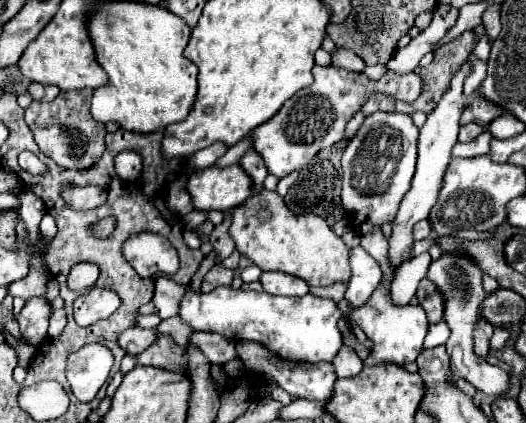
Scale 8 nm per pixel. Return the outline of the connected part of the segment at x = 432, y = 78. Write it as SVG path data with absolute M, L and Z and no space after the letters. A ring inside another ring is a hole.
M472 30L464 32L462 36L458 36L456 40L440 46L434 54L432 64L428 64L428 68L418 66L416 72L422 78L422 92L416 98L416 102L406 104L406 112L414 112L414 110L422 110L425 114L429 114L438 104L438 100L442 98L442 94L448 90L448 84L452 80L452 76L458 72L458 68L462 68L464 60L468 60L468 56L472 54L476 42L474 42L474 34Z

